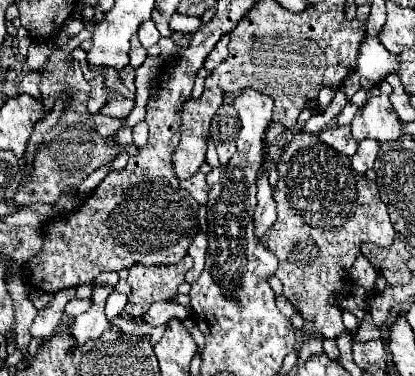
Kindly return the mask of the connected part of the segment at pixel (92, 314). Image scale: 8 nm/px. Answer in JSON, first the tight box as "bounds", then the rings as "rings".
{"bounds":[69,285,121,345],"rings":[[[95,285],[95,291],[91,295],[91,299],[93,299],[91,309],[79,317],[73,317],[69,333],[75,339],[75,345],[85,345],[87,341],[97,341],[97,337],[105,331],[121,331],[105,315],[105,299],[111,291],[113,291],[113,287]]]}

